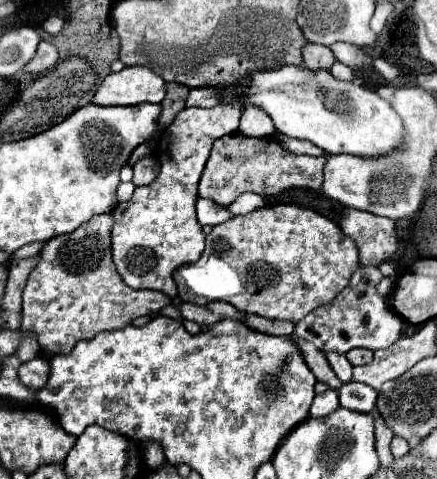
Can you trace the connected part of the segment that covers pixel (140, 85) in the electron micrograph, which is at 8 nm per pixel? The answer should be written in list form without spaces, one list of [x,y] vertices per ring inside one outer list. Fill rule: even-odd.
[[[126,66],[124,70],[116,72],[116,74],[108,74],[104,78],[104,82],[96,90],[96,96],[92,102],[98,106],[138,106],[142,102],[160,104],[166,94],[164,84],[166,82],[158,74],[150,72],[146,66]]]

